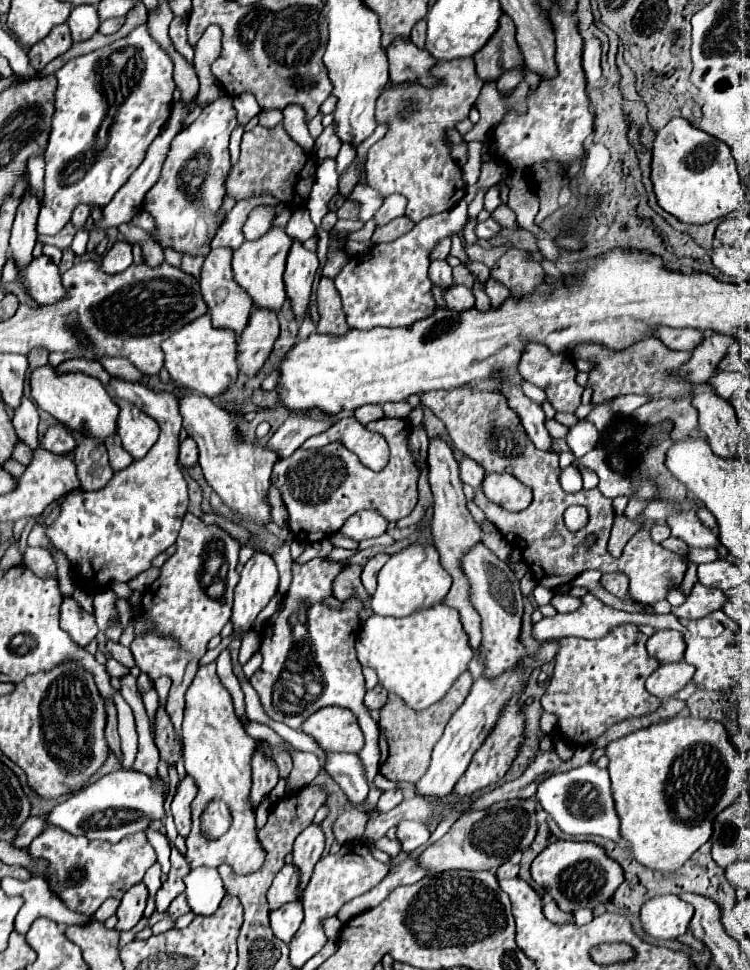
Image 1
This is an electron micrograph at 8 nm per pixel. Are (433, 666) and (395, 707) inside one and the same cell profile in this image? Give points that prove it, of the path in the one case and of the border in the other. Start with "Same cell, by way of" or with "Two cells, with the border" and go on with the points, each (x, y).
Two cells, with the border (389, 694), (401, 697), (406, 702), (406, 705), (409, 705), (412, 709), (423, 711), (441, 701), (448, 694), (452, 685), (468, 670)

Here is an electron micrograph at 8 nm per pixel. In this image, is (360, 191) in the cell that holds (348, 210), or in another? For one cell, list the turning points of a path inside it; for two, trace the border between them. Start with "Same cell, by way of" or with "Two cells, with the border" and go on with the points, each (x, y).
Two cells, with the border (347, 198), (353, 200), (354, 202), (358, 202), (361, 205), (358, 220)

